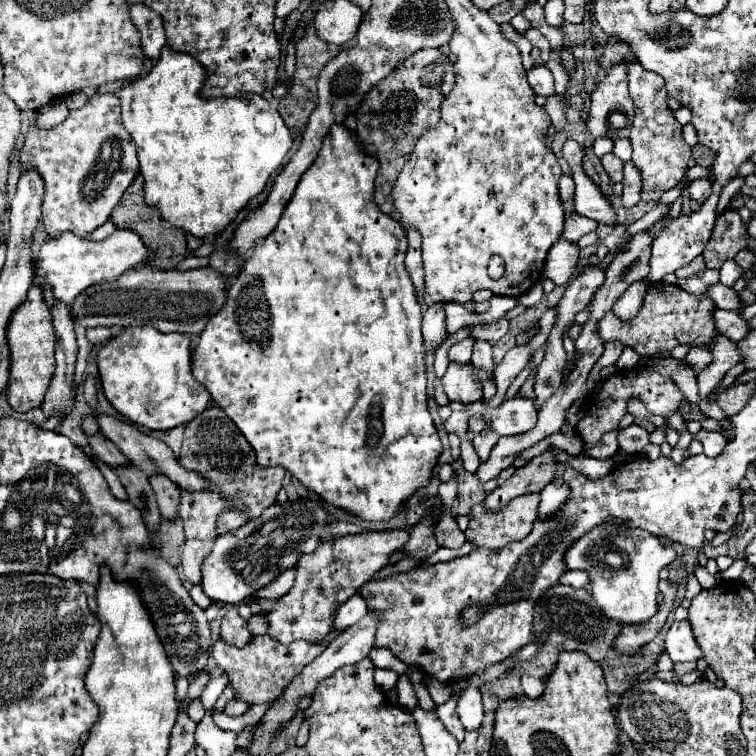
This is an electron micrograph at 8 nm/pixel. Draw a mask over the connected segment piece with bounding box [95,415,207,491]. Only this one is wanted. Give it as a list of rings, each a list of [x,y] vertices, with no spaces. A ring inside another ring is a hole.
[[[97,415],[95,419],[97,419],[97,425],[99,425],[99,431],[101,431],[109,441],[113,441],[113,443],[123,451],[123,455],[125,455],[135,467],[139,467],[145,475],[149,475],[149,477],[151,477],[151,475],[157,475],[157,473],[167,475],[167,477],[169,477],[171,481],[175,481],[181,489],[187,489],[187,491],[201,491],[201,489],[207,487],[207,483],[203,481],[203,477],[199,477],[195,471],[189,471],[189,469],[185,469],[185,467],[179,465],[177,457],[173,455],[173,451],[171,451],[163,441],[153,439],[153,437],[141,433],[141,431],[139,431],[137,427],[133,427],[129,421],[121,421],[121,419],[111,417],[111,415]]]

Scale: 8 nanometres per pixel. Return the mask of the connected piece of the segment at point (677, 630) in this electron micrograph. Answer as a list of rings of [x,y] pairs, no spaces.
[[[675,621],[671,629],[667,631],[665,637],[665,649],[673,663],[683,663],[683,661],[695,661],[703,657],[701,649],[695,643],[695,637],[691,633],[689,621]]]

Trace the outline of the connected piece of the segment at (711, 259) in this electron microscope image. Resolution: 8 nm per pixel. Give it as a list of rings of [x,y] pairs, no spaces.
[[[729,209],[717,217],[711,239],[703,251],[709,269],[719,269],[723,261],[733,259],[737,251],[747,247],[747,227],[743,225],[739,213]]]

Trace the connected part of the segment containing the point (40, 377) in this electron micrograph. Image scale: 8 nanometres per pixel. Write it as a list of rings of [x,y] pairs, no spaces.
[[[31,285],[27,293],[27,301],[15,309],[11,315],[11,323],[7,323],[7,343],[11,351],[11,367],[9,367],[9,383],[7,383],[7,399],[15,411],[29,411],[43,403],[45,391],[55,371],[55,331],[51,325],[49,307],[43,299],[41,287]]]

